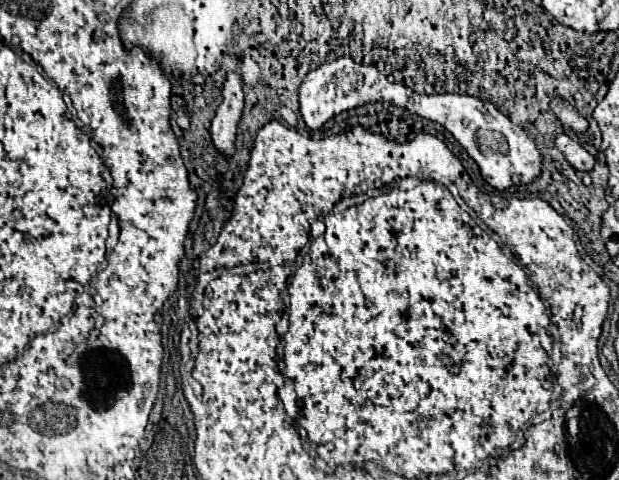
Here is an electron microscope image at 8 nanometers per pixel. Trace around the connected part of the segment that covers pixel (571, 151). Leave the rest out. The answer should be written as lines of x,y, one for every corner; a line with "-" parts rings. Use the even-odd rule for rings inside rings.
558,134
556,136
556,148
564,154
564,158
570,162
570,166
574,166
576,170
582,172
590,172
594,168
594,158
578,144
574,142
570,136
566,134

